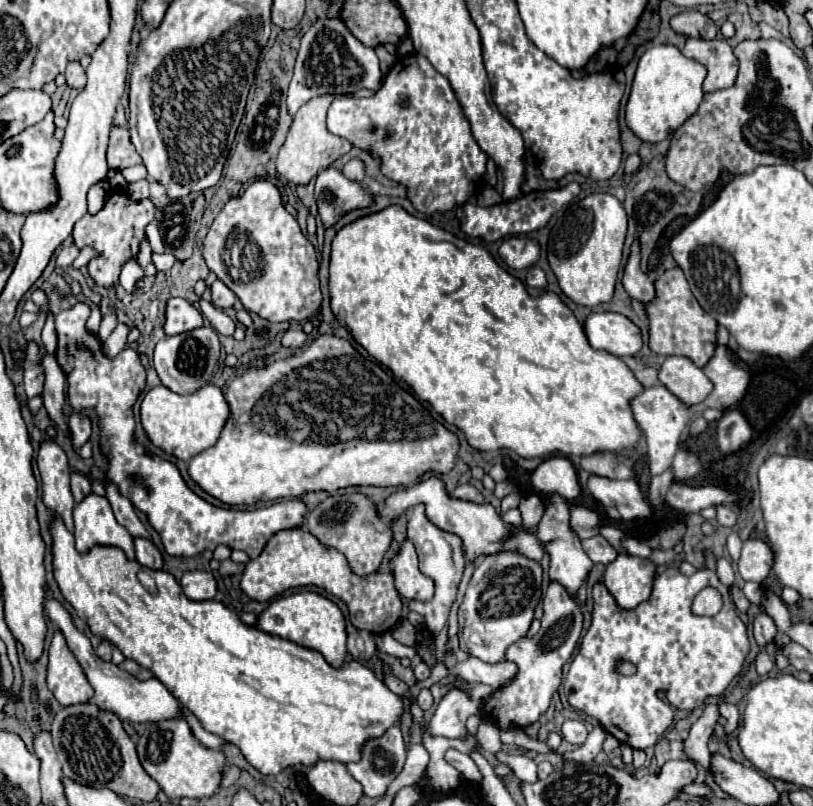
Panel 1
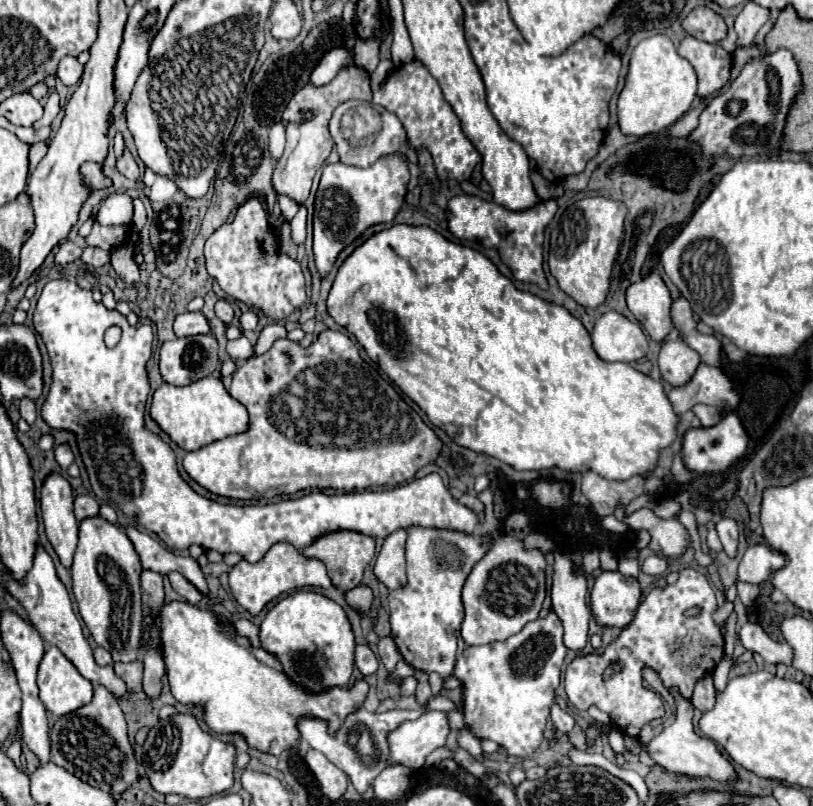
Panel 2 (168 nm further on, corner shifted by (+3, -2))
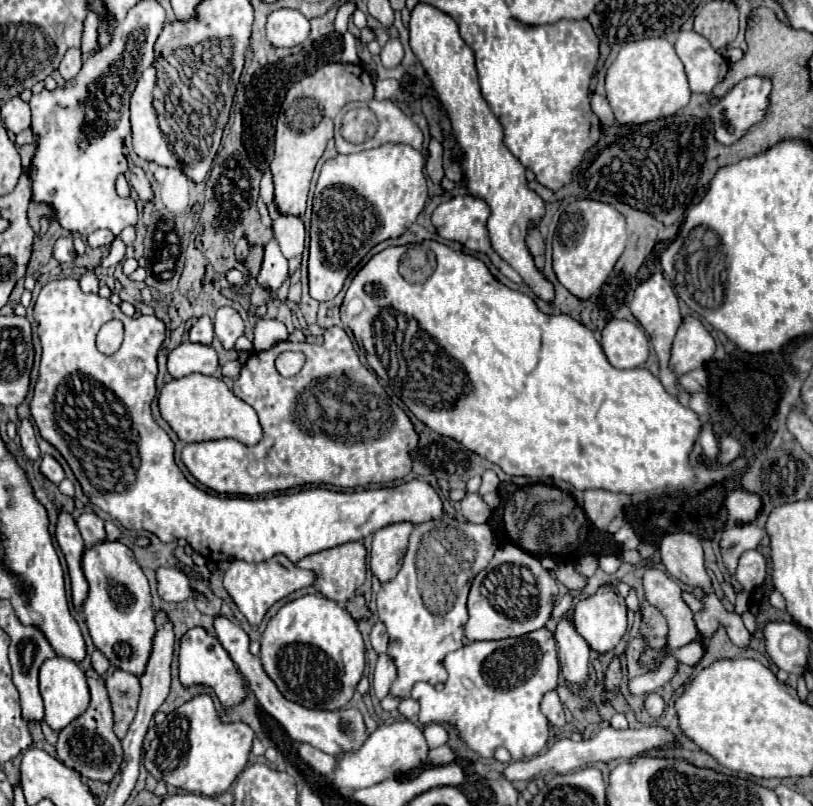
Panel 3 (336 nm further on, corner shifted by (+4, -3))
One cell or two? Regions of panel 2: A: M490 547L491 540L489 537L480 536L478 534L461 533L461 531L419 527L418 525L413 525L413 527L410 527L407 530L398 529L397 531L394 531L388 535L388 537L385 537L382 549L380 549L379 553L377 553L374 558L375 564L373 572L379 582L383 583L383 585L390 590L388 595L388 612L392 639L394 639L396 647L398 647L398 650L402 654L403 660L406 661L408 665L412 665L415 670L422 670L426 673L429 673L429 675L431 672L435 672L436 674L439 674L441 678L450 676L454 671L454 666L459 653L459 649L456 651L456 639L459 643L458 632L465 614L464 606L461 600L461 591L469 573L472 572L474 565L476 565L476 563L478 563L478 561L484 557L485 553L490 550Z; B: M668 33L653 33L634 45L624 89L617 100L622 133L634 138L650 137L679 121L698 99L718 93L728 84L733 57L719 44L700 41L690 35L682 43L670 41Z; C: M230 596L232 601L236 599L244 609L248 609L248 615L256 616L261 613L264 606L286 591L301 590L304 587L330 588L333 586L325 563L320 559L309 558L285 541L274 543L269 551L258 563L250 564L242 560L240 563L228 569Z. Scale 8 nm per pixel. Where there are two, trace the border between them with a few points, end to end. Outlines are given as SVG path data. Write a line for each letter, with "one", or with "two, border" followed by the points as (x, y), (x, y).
A: two, border (407, 530), (404, 545), (407, 581), (403, 586), (390, 591)
B: two, border (676, 43), (676, 51), (695, 70), (696, 95), (698, 98)
C: one

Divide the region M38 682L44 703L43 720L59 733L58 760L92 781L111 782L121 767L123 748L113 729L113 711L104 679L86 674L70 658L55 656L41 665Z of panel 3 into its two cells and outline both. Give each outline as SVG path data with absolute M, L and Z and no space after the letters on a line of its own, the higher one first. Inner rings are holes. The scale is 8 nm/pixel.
M55 656L45 660L41 665L38 682L44 703L43 720L55 732L60 732L87 710L90 703L90 692L87 687L87 674L79 668L78 663L70 658Z
M87 674L87 687L90 692L90 703L87 710L71 721L58 735L56 742L57 757L60 762L76 770L79 775L92 781L111 782L123 761L122 741L113 729L113 711L104 679Z

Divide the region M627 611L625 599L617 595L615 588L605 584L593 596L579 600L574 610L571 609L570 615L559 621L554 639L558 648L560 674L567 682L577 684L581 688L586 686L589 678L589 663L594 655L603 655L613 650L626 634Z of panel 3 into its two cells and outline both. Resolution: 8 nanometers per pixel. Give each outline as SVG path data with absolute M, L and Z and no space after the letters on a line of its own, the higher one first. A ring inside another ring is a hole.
M605 584L593 596L579 600L574 610L571 609L570 616L572 617L575 632L583 637L593 655L597 656L613 650L623 639L628 629L627 611L625 599L617 595L615 588Z
M570 615L559 621L556 627L554 639L558 648L560 674L567 682L583 688L589 678L589 663L594 657L592 650L583 637L575 632Z

